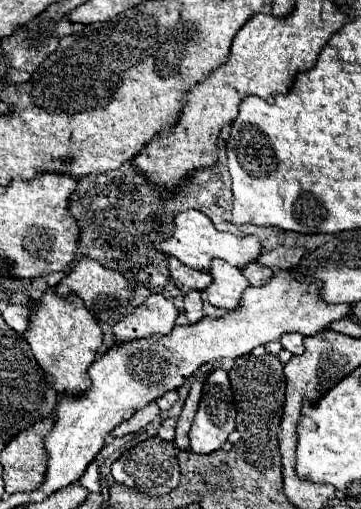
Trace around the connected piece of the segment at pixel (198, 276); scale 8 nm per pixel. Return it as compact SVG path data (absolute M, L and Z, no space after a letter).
M170 257L170 259L168 259L168 267L170 267L170 277L172 277L174 285L176 285L182 293L204 291L204 289L212 283L212 275L210 275L210 273L188 269L188 267L186 267L184 263L180 263L176 257Z

